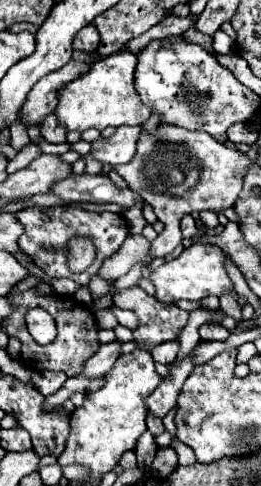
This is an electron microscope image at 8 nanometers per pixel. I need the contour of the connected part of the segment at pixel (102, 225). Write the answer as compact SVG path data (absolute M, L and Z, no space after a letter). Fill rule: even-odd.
M75 205L51 207L51 209L29 207L29 209L19 211L17 217L25 225L25 233L19 237L19 247L35 261L35 265L39 265L49 277L57 277L57 279L67 277L67 279L77 281L79 285L87 285L91 275L95 275L99 271L99 265L103 265L103 261L107 257L113 257L129 235L127 221L123 219L123 215L119 215L119 213L91 213L91 211L85 211L83 207L75 207ZM73 235L93 237L95 245L97 245L95 267L89 267L83 273L71 273L69 267L65 265L65 243Z

